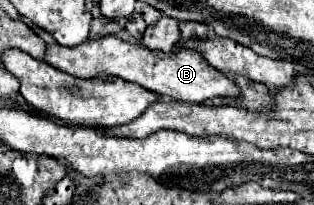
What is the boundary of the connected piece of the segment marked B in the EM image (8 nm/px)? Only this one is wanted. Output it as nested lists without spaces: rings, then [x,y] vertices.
[[[114,34],[96,36],[96,38],[90,36],[84,44],[74,48],[52,44],[46,48],[44,62],[66,74],[80,78],[94,78],[100,74],[118,76],[122,80],[140,84],[142,88],[158,96],[166,96],[182,102],[204,102],[206,98],[214,98],[214,96],[238,96],[238,86],[226,74],[214,70],[202,58],[202,54],[198,54],[198,50],[180,48],[172,52],[160,52],[160,50],[142,48],[140,44],[130,44]]]

